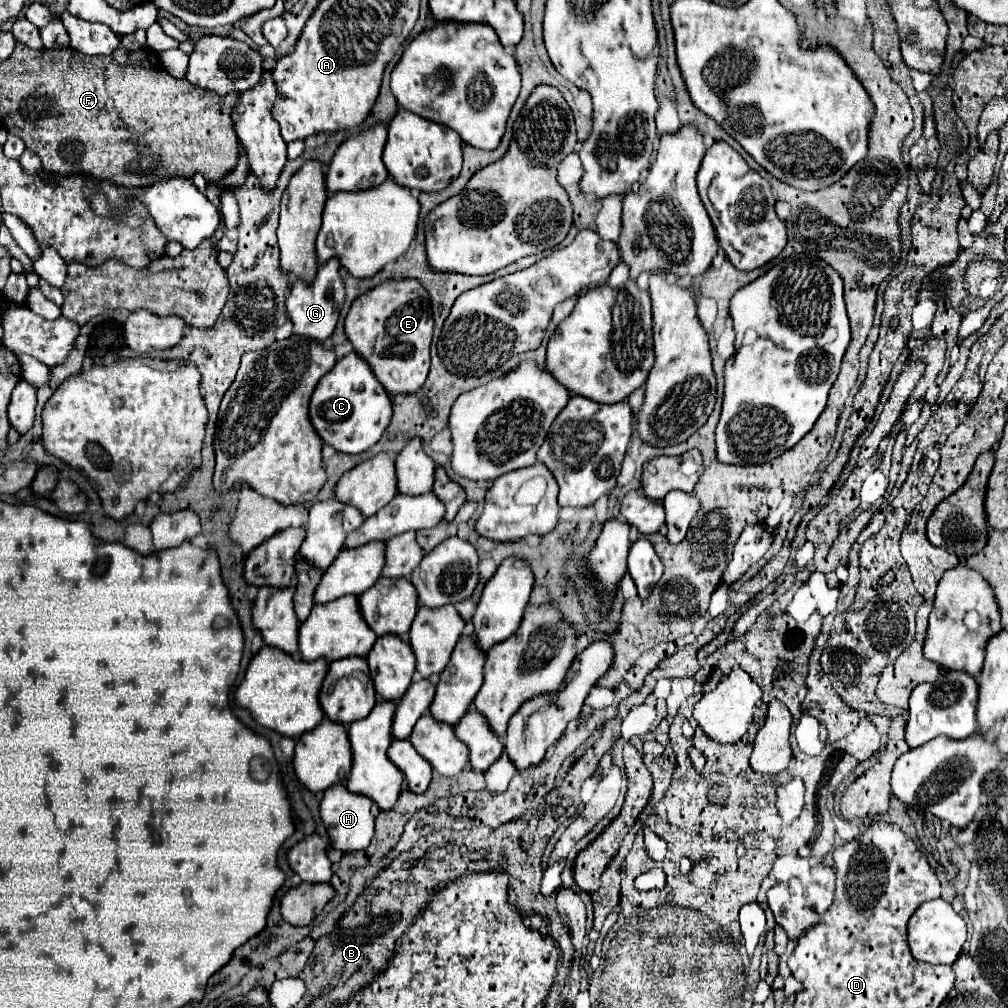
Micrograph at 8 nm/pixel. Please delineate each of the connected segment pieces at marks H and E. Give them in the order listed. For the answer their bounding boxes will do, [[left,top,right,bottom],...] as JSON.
[[319,788,375,854],[345,280,433,396]]

